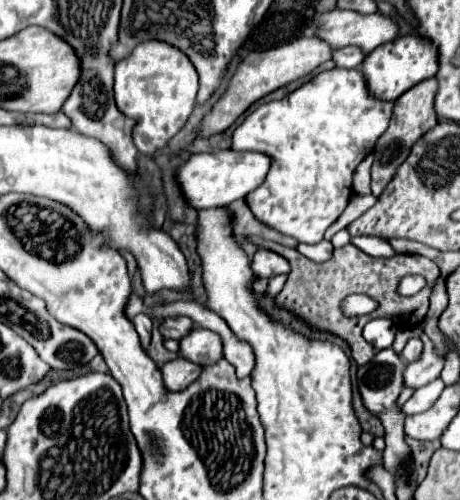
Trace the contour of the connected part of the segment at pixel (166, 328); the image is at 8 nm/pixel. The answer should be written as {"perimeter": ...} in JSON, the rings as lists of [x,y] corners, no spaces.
{"perimeter":[[[175,316],[175,318],[165,318],[159,324],[159,332],[163,338],[173,338],[181,340],[189,330],[193,328],[193,322],[187,316]]]}

